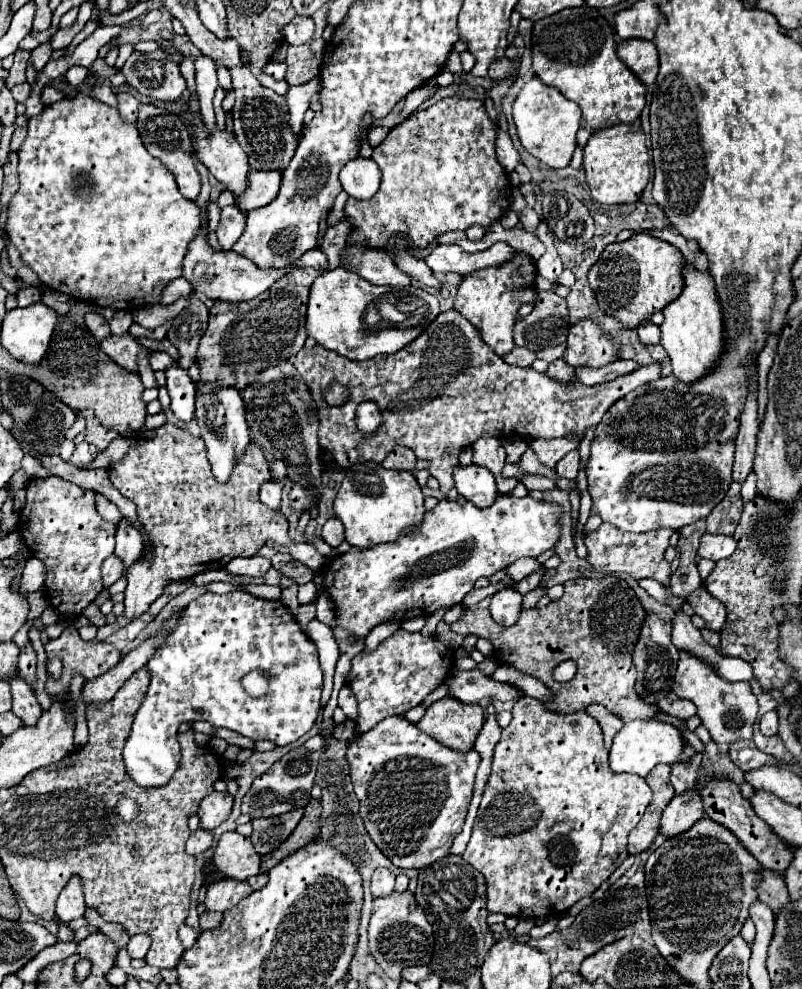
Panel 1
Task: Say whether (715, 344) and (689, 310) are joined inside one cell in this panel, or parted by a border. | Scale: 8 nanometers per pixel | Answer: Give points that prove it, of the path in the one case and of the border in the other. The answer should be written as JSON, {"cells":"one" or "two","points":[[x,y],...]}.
{"cells":"one","points":[[715,329]]}

